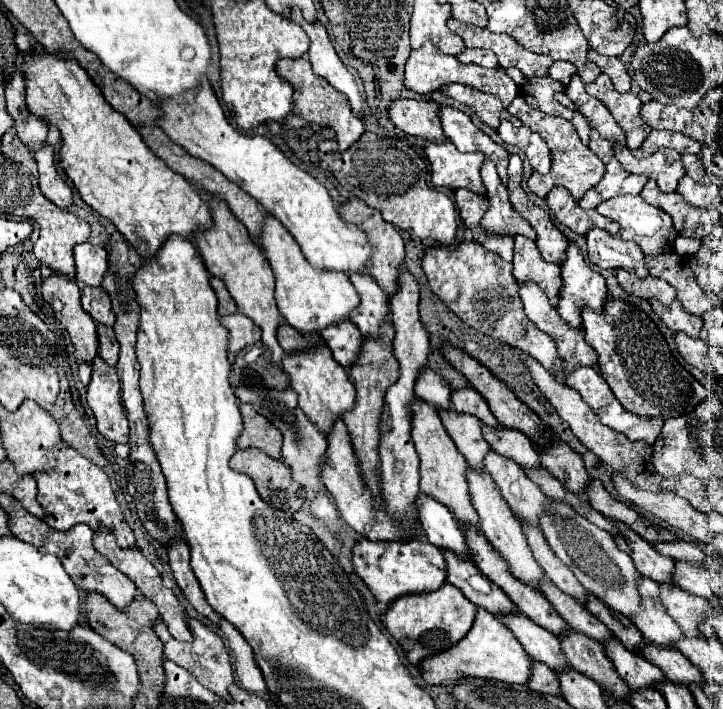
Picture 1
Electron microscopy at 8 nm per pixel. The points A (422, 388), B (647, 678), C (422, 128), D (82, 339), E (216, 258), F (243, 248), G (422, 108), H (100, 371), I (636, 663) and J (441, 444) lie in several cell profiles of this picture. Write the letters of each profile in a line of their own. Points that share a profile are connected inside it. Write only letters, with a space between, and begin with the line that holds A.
A
B I
C G
D
E F
H
J

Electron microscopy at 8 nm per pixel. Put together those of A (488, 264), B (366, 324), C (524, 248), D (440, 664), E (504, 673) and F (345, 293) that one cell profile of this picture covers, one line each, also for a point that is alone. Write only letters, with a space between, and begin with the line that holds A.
A
B
C
D E
F

